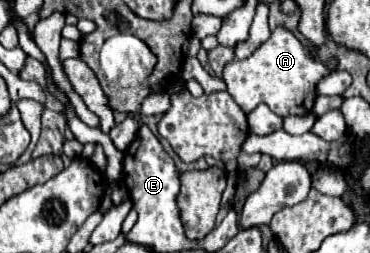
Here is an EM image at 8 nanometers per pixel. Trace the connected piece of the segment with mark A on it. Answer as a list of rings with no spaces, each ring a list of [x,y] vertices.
[[[277,26],[271,32],[269,40],[263,42],[249,58],[225,64],[223,80],[227,84],[227,92],[245,114],[255,110],[259,104],[267,104],[281,118],[305,116],[311,114],[313,102],[317,98],[317,82],[333,74],[337,70],[337,64],[337,58],[329,58],[327,62],[317,60],[291,30]]]

